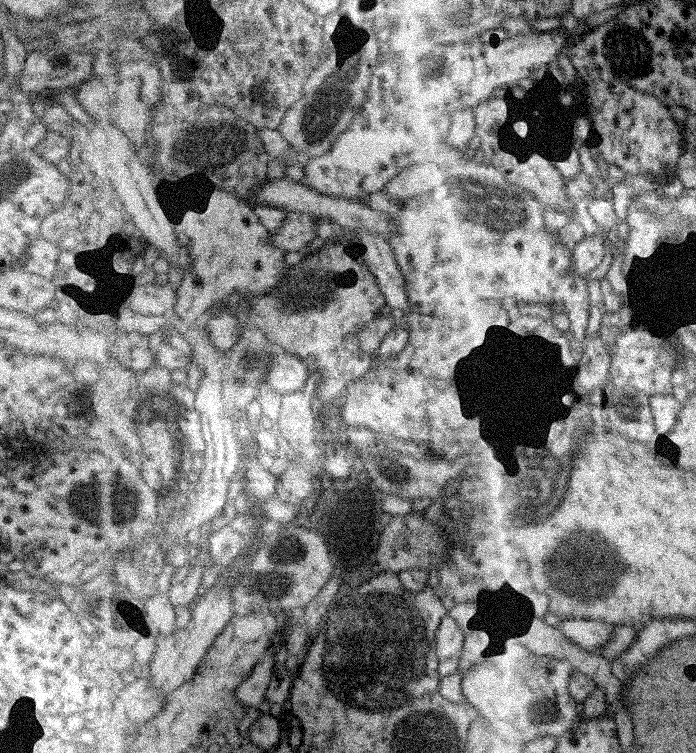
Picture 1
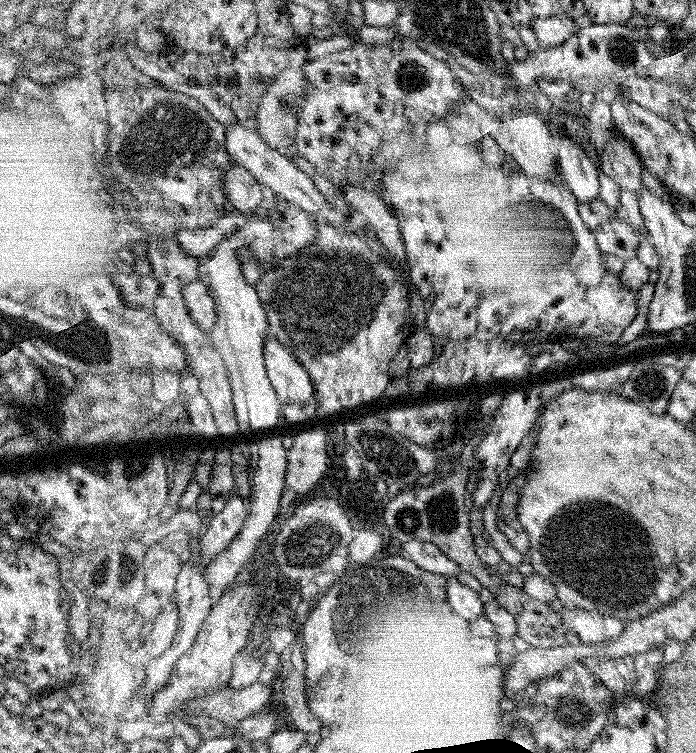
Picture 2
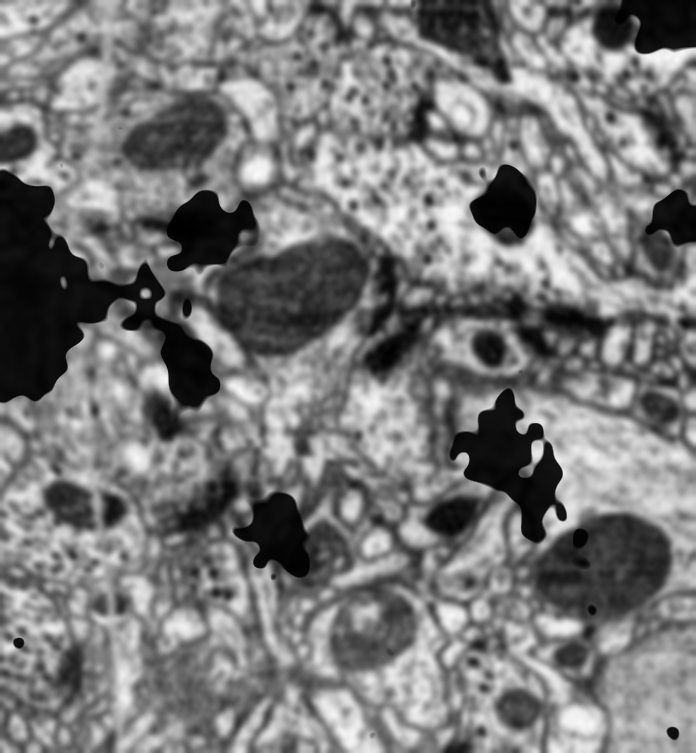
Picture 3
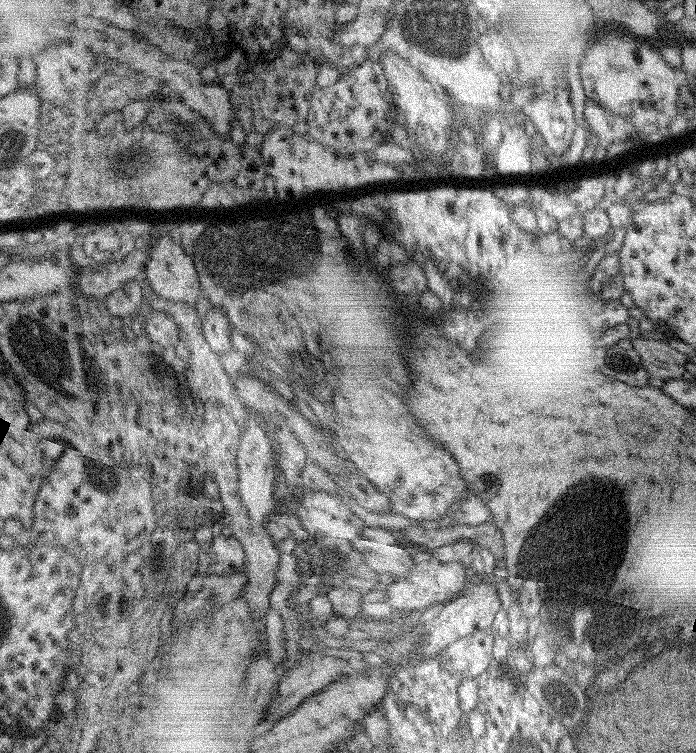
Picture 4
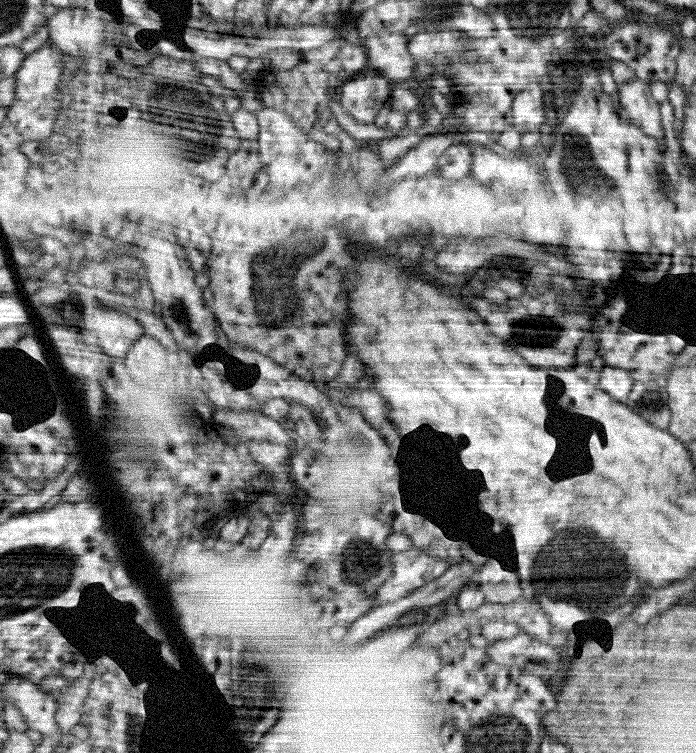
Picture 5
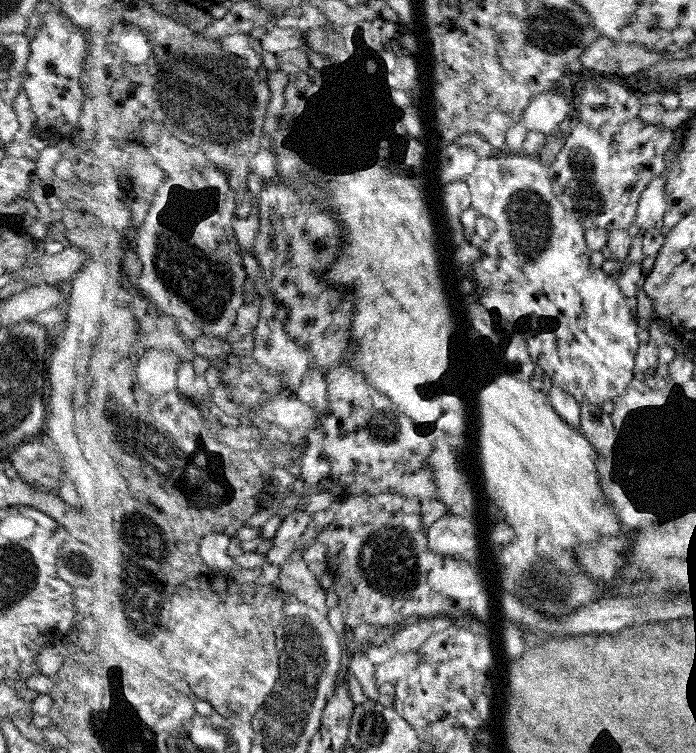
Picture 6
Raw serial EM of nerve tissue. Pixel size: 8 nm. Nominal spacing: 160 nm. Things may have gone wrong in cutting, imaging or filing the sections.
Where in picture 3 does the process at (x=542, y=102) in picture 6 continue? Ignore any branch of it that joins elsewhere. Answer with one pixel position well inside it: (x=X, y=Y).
(x=537, y=149)

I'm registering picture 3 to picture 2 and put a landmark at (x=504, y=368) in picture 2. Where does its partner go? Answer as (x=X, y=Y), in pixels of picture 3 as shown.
(x=488, y=337)

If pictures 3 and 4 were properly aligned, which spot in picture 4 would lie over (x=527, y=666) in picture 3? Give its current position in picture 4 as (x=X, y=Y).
(x=536, y=711)

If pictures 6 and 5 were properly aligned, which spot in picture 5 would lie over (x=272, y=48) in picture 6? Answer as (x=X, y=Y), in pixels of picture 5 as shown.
(x=242, y=88)

